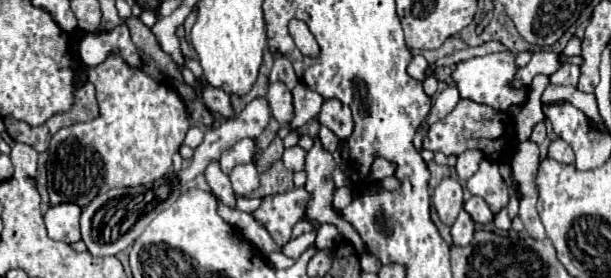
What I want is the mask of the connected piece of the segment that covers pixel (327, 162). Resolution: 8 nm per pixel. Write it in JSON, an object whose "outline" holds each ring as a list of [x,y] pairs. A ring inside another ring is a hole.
{"outline":[[[314,138],[314,146],[306,156],[306,190],[312,194],[308,206],[306,206],[306,220],[316,224],[334,224],[338,232],[356,248],[364,250],[362,238],[356,234],[356,230],[334,210],[332,206],[332,192],[334,192],[334,180],[332,172],[336,168],[336,162],[330,152],[326,152],[318,138]]]}

